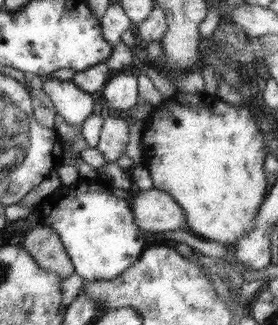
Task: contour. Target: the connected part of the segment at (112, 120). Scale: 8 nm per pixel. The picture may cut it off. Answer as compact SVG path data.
M115 113L103 119L100 133L100 149L106 162L117 162L123 154L126 154L130 134L128 124L128 120L123 120Z

